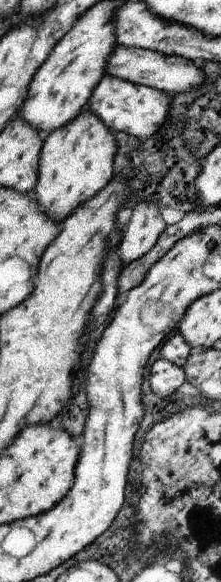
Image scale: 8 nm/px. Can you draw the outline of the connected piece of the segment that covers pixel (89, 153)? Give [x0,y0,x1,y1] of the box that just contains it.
[33,109,115,219]

